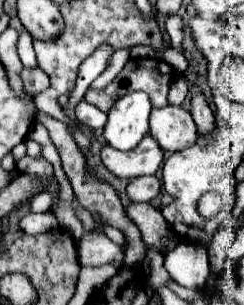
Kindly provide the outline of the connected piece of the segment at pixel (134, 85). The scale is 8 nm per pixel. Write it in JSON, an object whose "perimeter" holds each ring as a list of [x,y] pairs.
{"perimeter":[[[129,59],[105,89],[87,89],[85,101],[107,113],[119,97],[131,91],[145,91],[153,107],[165,107],[171,79],[173,67],[161,59]]]}

